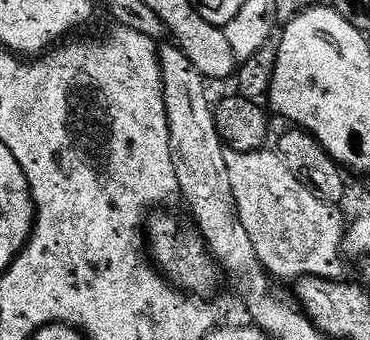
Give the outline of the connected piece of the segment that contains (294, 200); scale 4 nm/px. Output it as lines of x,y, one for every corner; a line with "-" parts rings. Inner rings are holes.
276,152
246,154
243,162
245,175
237,172
233,176
233,184
238,187
235,200
243,228
247,228
247,236
251,236
251,244
255,244
259,260
270,275
277,280
344,279
343,243
347,222
341,219
337,211
340,209
324,202
304,186

